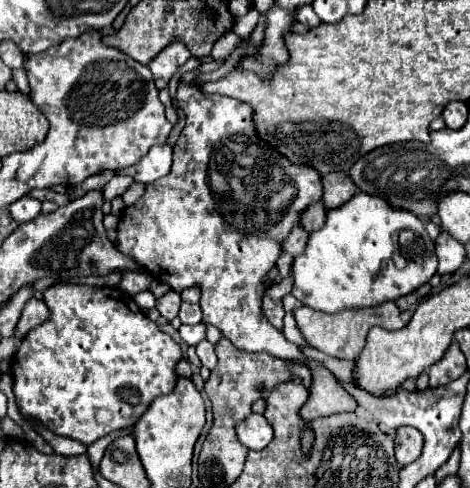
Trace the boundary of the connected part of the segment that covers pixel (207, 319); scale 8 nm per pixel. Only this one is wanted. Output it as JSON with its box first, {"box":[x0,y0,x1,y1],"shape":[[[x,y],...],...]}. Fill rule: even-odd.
{"box":[115,81,355,421],"shape":[[[179,81],[177,101],[187,119],[185,129],[181,131],[179,141],[173,147],[173,167],[167,177],[147,183],[143,197],[135,205],[125,207],[117,225],[115,247],[123,255],[131,257],[137,265],[153,273],[155,281],[167,283],[177,293],[181,293],[185,287],[199,285],[203,323],[217,327],[221,335],[227,337],[239,351],[265,351],[279,359],[291,357],[305,361],[313,373],[311,395],[299,411],[305,421],[333,413],[355,411],[355,399],[339,387],[333,373],[329,373],[321,363],[303,357],[299,347],[287,341],[283,333],[263,317],[261,309],[263,293],[273,285],[265,277],[281,257],[283,241],[287,239],[291,229],[299,225],[301,213],[311,203],[317,203],[323,195],[319,171],[309,165],[295,165],[287,161],[287,157],[283,157],[279,151],[275,153],[267,143],[259,143],[261,137],[255,129],[253,107],[247,103],[239,103],[237,99],[227,95],[207,95],[201,91],[199,83],[189,81]]]}

